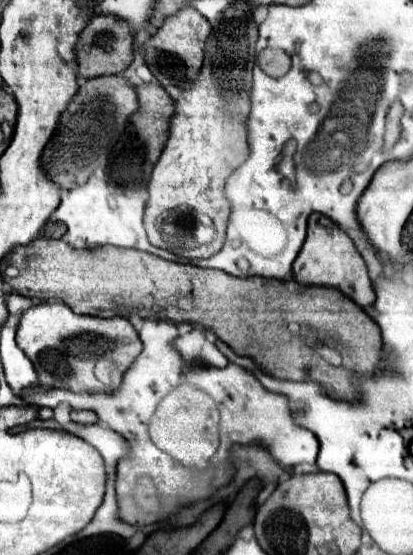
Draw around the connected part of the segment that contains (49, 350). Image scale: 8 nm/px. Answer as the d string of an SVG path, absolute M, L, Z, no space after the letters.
M42 302L20 316L16 344L34 364L44 388L56 386L72 392L112 392L126 366L138 356L142 344L134 326L122 318L74 314L64 302Z

